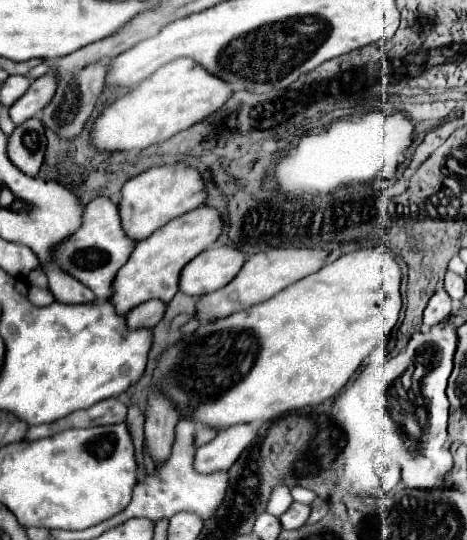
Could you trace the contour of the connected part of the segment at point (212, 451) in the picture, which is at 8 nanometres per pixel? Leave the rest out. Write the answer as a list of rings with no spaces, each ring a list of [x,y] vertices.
[[[239,423],[237,427],[227,427],[219,431],[219,435],[201,445],[195,455],[195,469],[199,473],[213,473],[213,471],[227,471],[239,455],[253,443],[257,437],[255,423]]]

